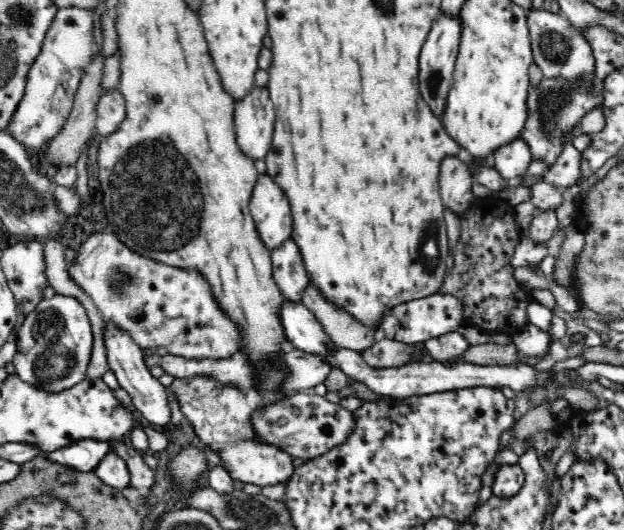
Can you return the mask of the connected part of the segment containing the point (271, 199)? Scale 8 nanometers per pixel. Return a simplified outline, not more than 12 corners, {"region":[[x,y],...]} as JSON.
{"region":[[257,175],[249,211],[267,248],[292,237],[288,197]]}

